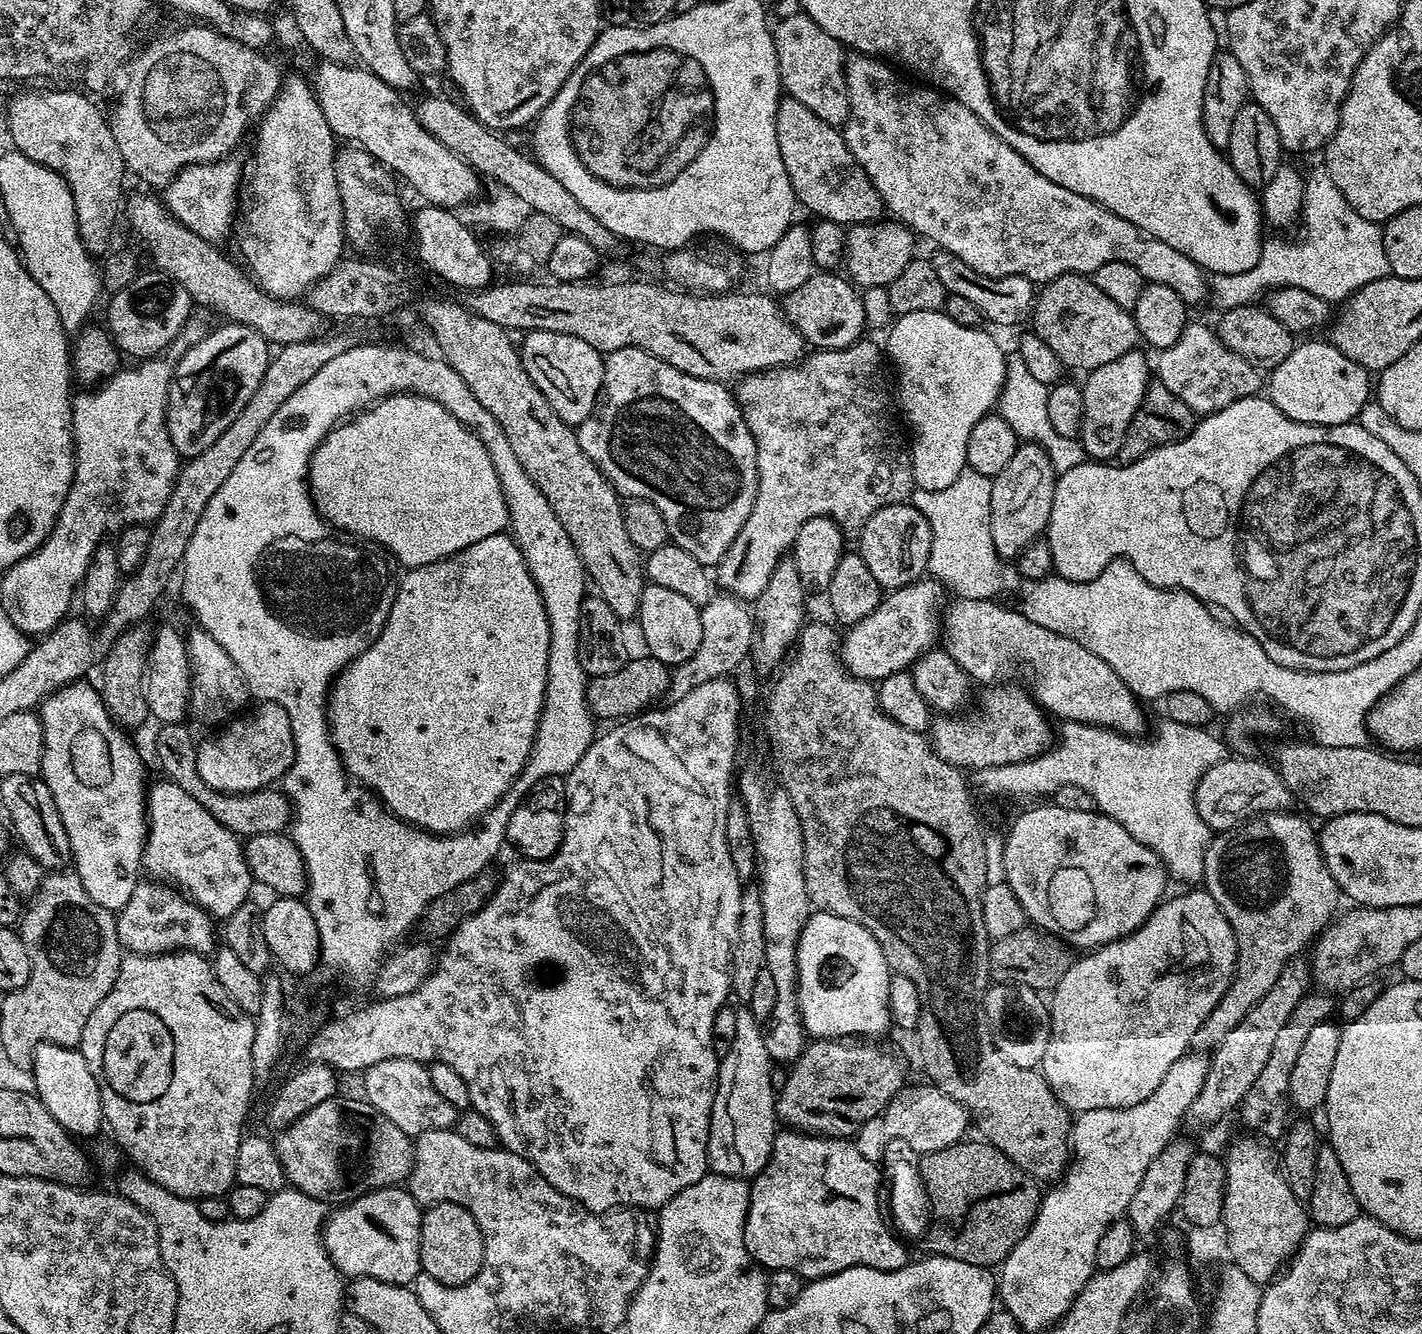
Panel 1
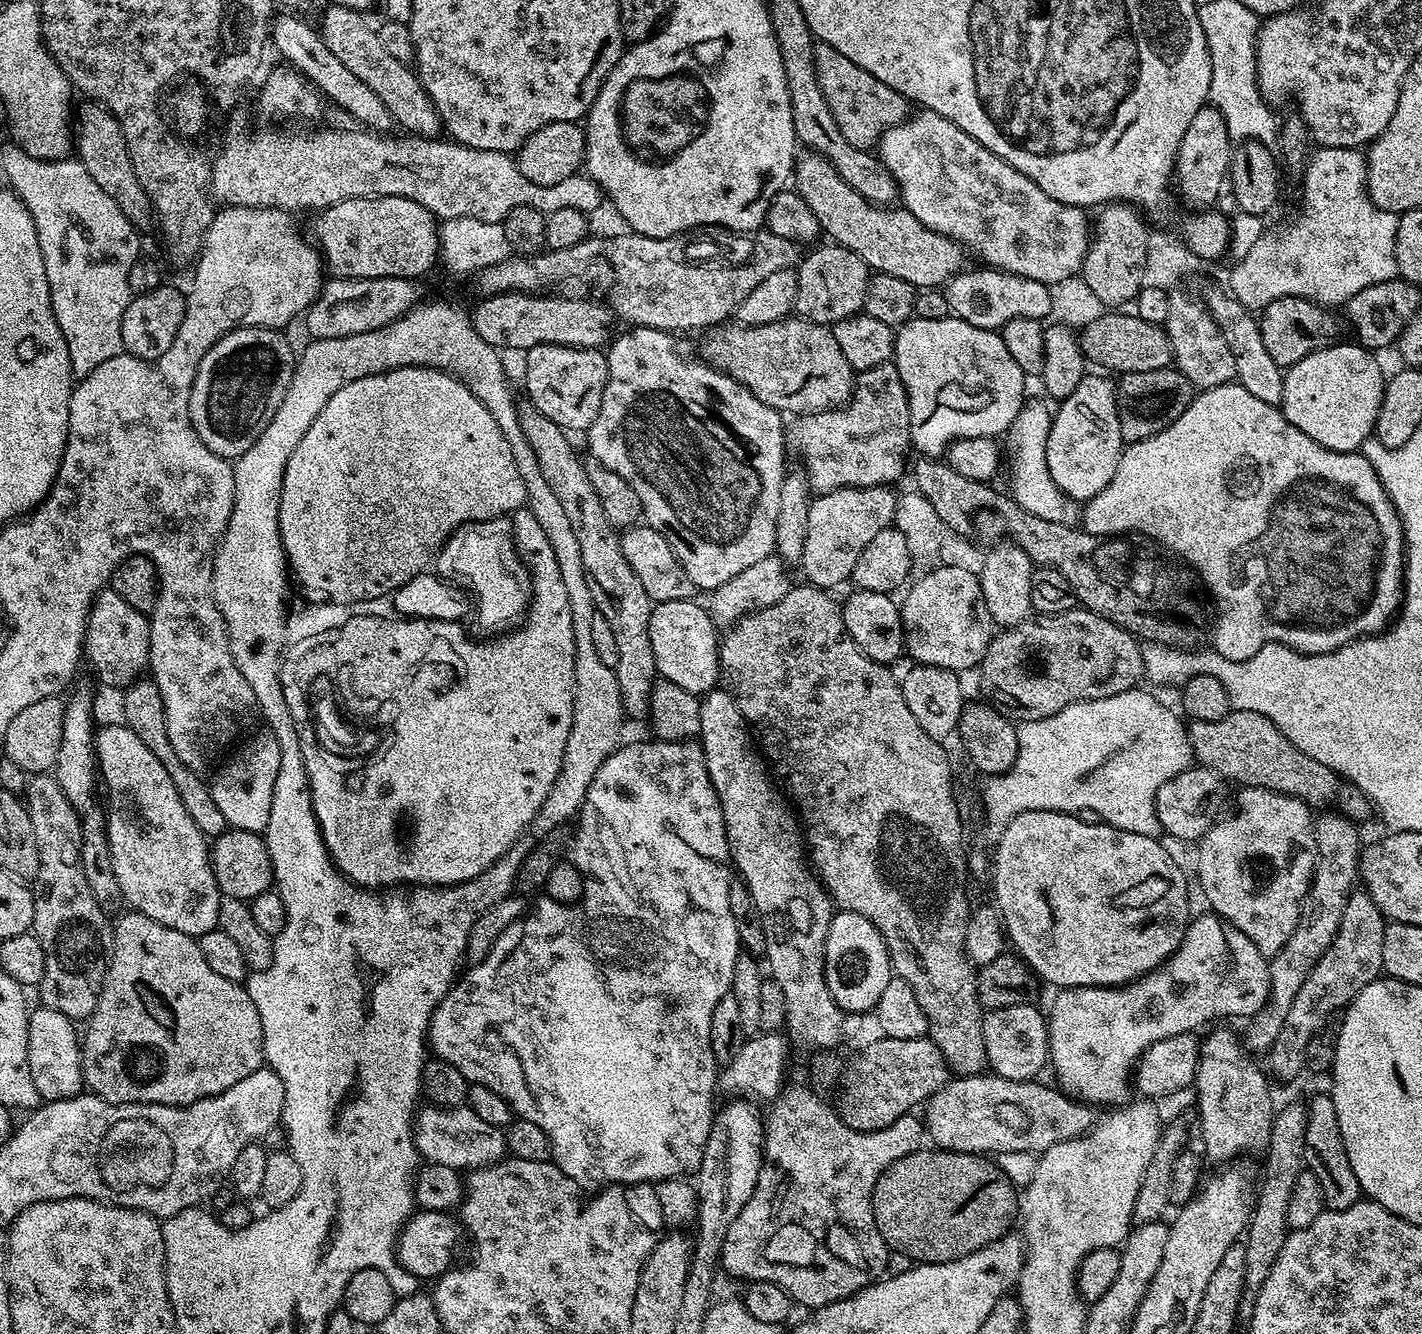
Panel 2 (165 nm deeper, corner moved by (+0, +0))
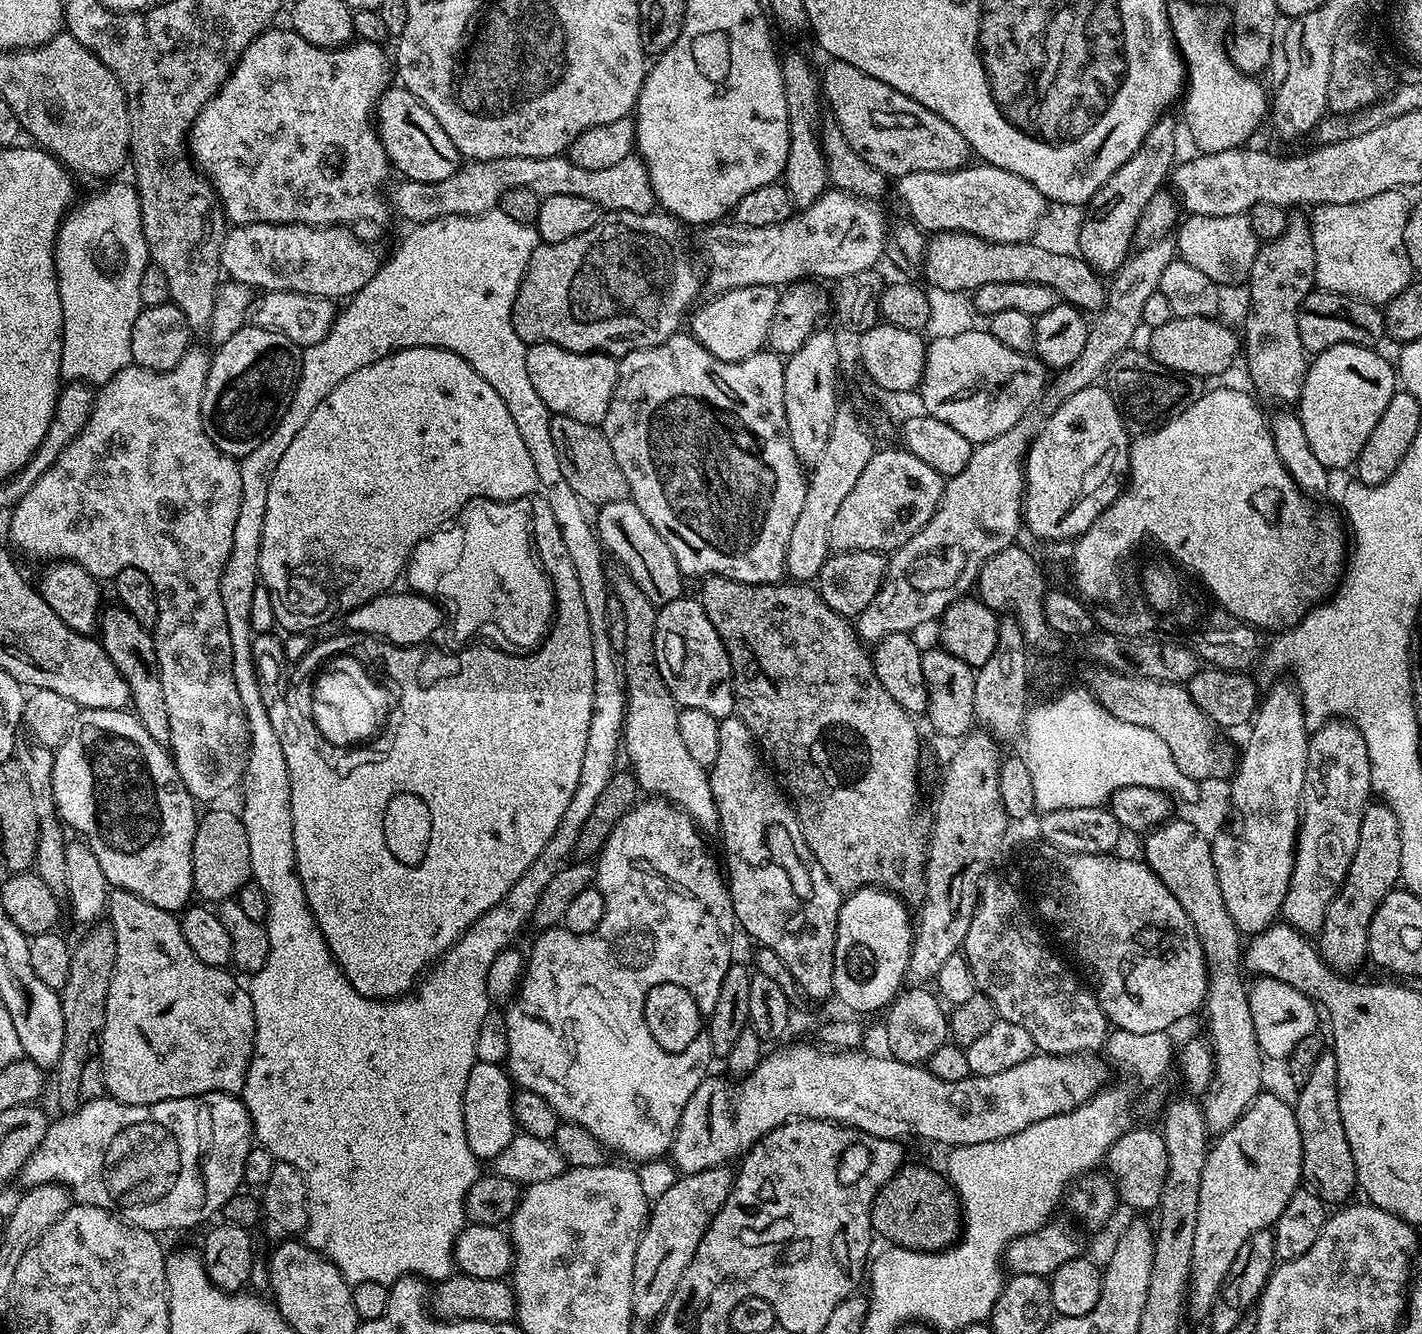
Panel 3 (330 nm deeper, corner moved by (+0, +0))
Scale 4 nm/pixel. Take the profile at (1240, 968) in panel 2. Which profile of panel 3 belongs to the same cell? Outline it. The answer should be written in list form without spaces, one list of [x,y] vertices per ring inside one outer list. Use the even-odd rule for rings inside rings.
[[[1256,976],[1255,979],[1247,985],[1248,1005],[1250,1006],[1250,1018],[1254,1022],[1254,1034],[1256,1041],[1260,1047],[1261,1053],[1265,1057],[1268,1056],[1272,1060],[1287,1061],[1288,1056],[1294,1050],[1294,1046],[1298,1046],[1298,1042],[1302,1042],[1302,1038],[1313,1035],[1317,1031],[1316,1028],[1316,1008],[1318,1012],[1318,1004],[1311,995],[1300,989],[1295,983],[1279,980],[1278,978],[1270,978],[1269,976]]]

